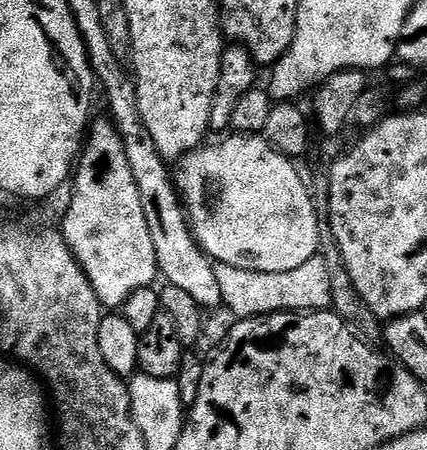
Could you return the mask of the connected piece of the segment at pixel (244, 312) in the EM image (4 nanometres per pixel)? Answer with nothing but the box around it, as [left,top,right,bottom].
[216,254,332,318]

